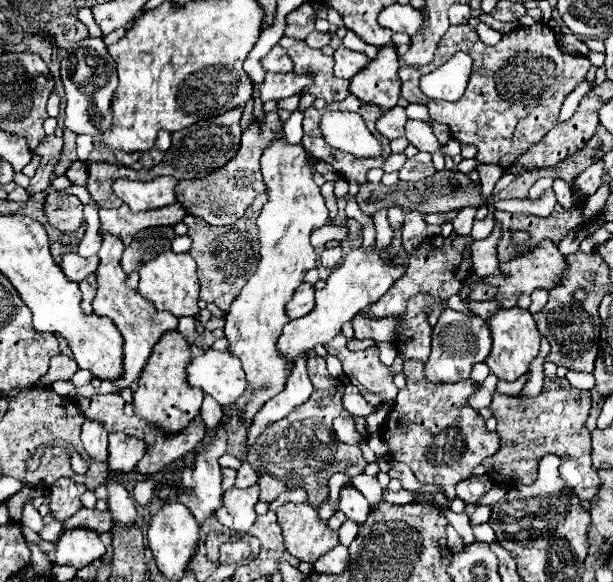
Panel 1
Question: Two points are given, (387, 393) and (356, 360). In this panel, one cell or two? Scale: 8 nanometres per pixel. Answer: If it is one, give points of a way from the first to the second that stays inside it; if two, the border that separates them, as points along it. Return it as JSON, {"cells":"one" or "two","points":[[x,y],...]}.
{"cells":"one","points":[[375,376]]}

